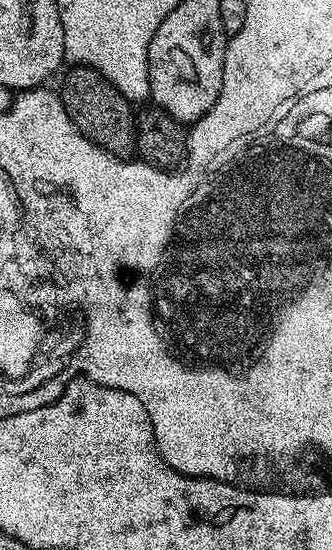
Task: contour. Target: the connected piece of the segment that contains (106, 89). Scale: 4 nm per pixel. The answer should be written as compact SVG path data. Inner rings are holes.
M74 64L72 68L61 81L59 96L73 127L113 157L132 158L137 148L134 106L99 71L87 65Z

